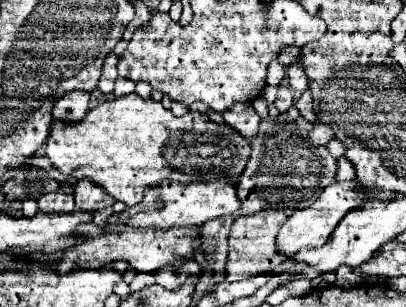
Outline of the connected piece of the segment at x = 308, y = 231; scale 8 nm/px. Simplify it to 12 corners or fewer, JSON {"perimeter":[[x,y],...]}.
{"perimeter":[[333,182],[277,236],[291,258],[323,246],[343,214],[365,204],[357,182]]}

